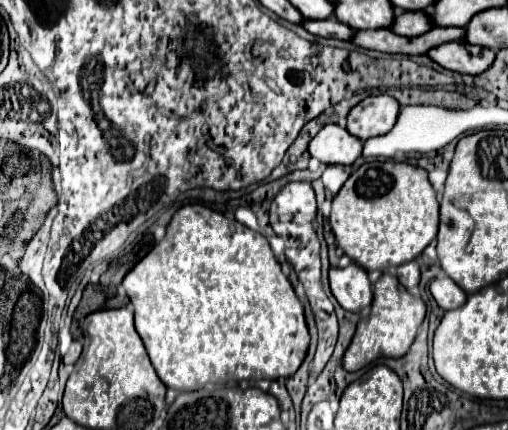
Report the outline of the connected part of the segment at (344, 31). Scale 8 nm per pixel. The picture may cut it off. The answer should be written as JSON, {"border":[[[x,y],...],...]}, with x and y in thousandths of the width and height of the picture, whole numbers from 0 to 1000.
{"border":[[[656,40],[648,49],[612,49],[612,44],[604,44],[596,53],[596,63],[616,81],[671,91],[671,95],[695,95],[695,81],[699,81],[699,67],[691,67],[687,58],[675,58],[671,49],[663,49]]]}

